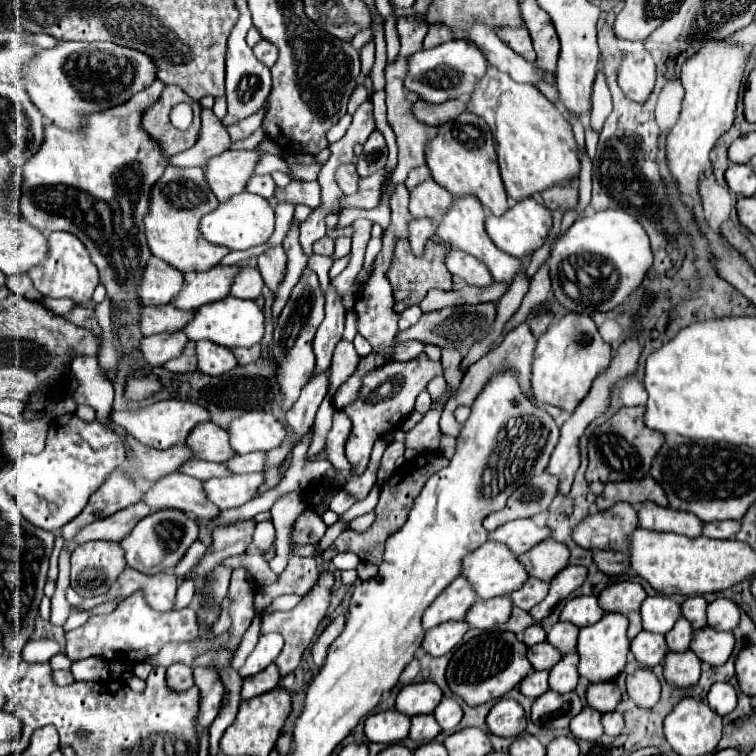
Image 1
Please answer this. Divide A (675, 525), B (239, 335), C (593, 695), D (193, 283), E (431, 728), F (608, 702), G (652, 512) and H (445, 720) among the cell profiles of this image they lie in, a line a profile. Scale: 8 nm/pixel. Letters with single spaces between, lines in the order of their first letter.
A G
B
C F
D
E
H

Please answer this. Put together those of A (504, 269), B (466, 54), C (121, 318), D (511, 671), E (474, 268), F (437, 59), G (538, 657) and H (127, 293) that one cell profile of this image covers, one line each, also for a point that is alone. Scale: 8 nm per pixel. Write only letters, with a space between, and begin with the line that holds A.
A
B F
C H
D
E
G

